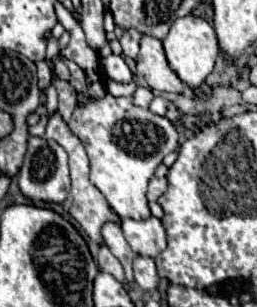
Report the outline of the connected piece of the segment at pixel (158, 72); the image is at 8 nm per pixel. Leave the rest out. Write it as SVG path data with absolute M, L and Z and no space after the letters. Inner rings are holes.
M143 36L141 38L141 50L139 56L135 58L137 62L137 74L147 82L151 90L159 92L183 92L187 84L179 80L179 76L171 70L163 46L157 38L153 36Z

